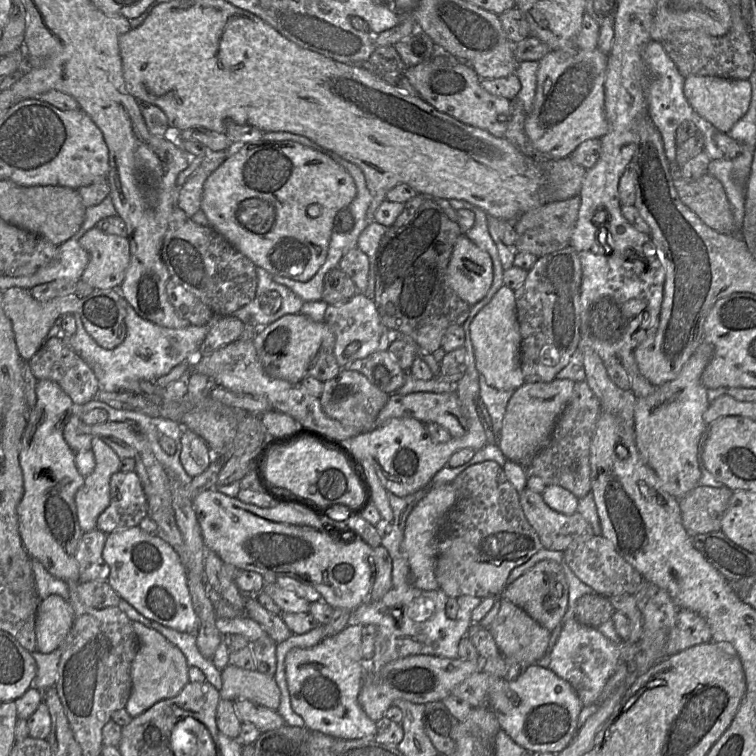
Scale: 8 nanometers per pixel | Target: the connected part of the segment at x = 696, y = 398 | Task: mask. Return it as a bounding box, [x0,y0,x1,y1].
[635,340,713,500]

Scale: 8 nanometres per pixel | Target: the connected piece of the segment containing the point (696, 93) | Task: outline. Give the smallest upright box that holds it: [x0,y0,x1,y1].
[684,76,751,133]

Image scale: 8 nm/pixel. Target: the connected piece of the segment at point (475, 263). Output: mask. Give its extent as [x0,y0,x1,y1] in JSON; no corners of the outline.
[447,233,493,306]

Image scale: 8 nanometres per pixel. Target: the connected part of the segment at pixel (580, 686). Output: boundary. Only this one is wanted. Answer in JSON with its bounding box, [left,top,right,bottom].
[548,618,639,706]

